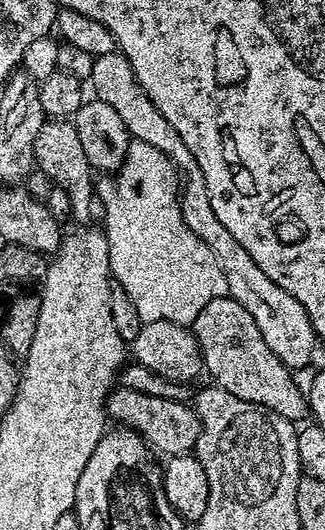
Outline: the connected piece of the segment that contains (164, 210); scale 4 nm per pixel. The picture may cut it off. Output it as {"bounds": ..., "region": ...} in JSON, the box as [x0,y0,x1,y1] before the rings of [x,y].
{"bounds":[97,140,228,324],"region":[[[133,140],[125,152],[125,160],[110,178],[108,186],[98,187],[97,198],[101,210],[103,206],[101,226],[109,244],[111,277],[129,292],[129,300],[133,300],[137,316],[141,316],[143,323],[169,320],[190,324],[209,300],[228,297],[225,272],[221,272],[221,264],[217,264],[217,256],[209,252],[209,244],[205,244],[205,240],[201,240],[181,216],[181,178],[165,152],[157,152],[153,144]]]}

